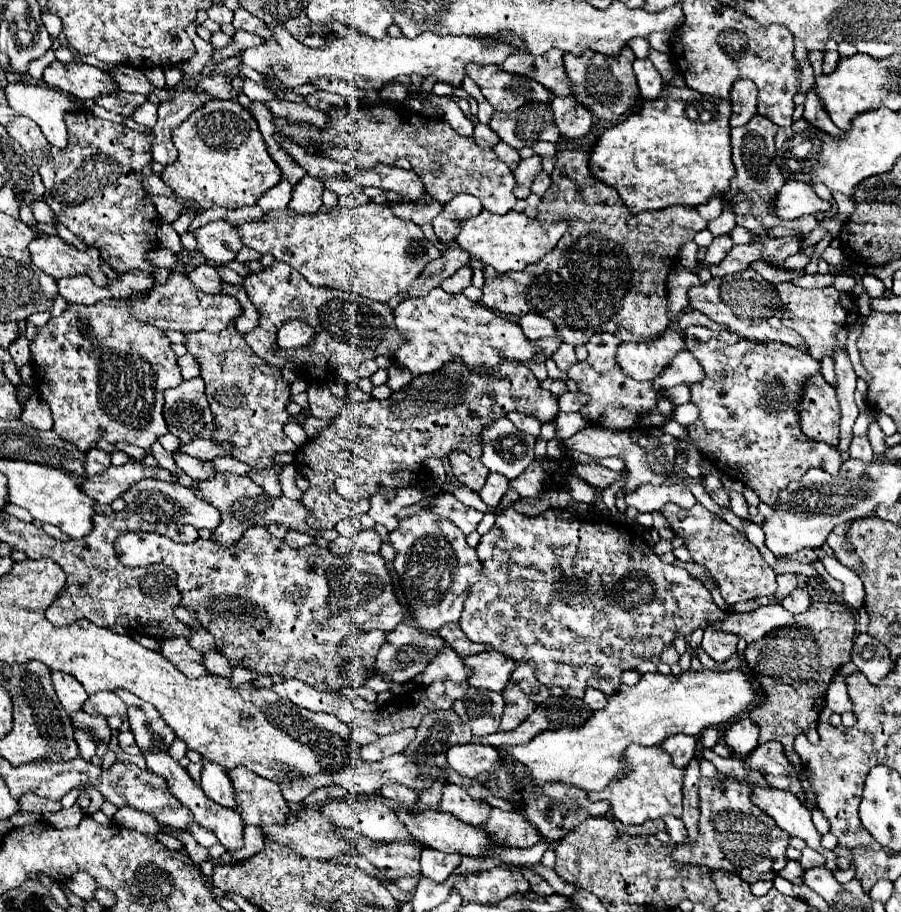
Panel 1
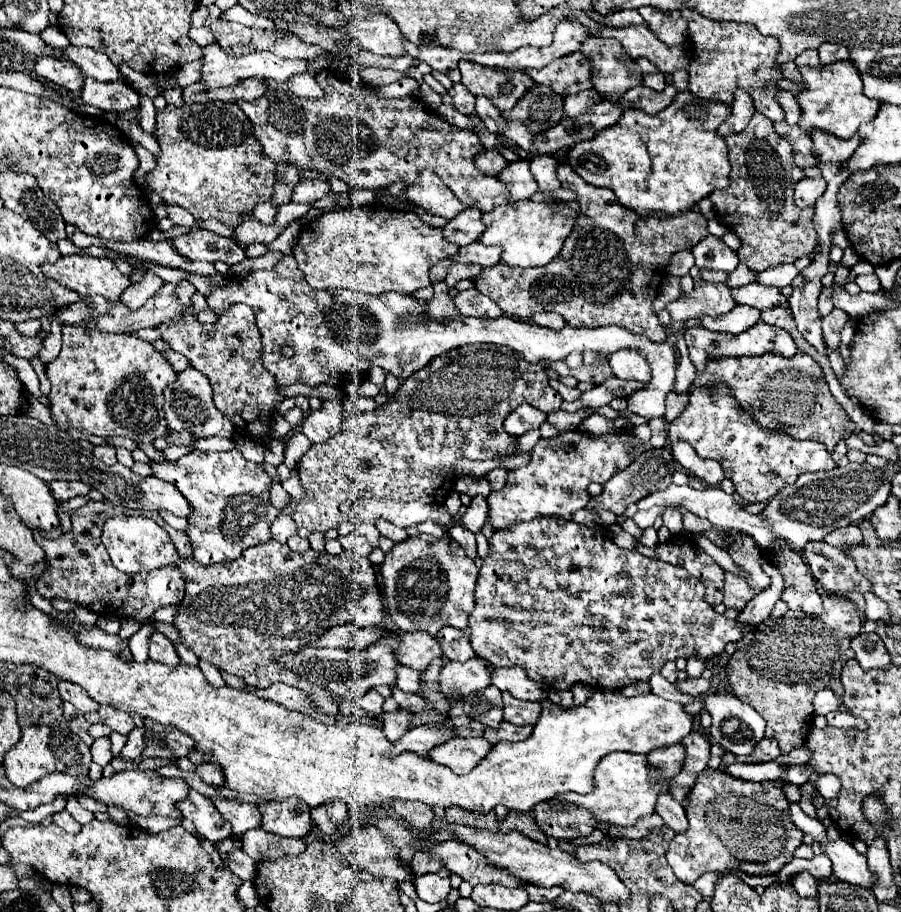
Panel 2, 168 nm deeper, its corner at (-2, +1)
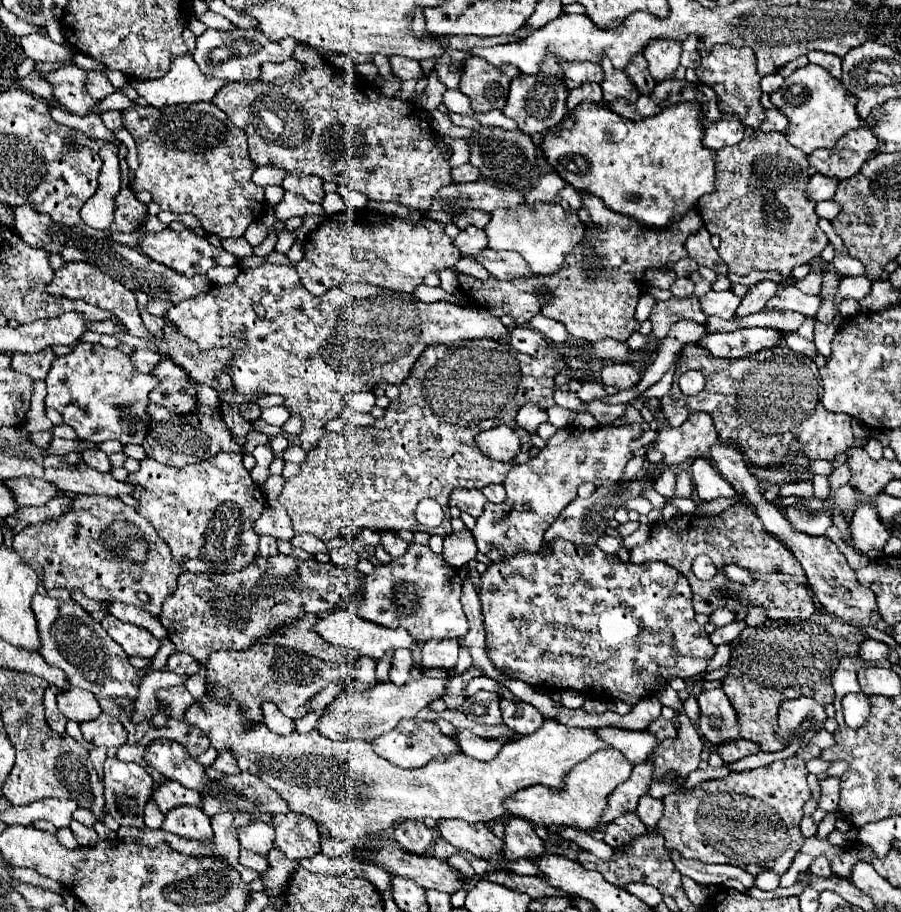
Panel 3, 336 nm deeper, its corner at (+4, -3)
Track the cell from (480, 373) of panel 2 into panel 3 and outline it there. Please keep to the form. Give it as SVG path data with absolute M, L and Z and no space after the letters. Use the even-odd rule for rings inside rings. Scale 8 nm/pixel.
M467 340L461 344L435 344L425 348L417 364L413 364L409 378L403 382L399 400L393 400L385 408L387 414L383 420L377 420L371 428L355 428L349 434L327 432L319 440L319 446L307 454L301 472L285 482L279 502L287 510L295 534L313 534L323 542L343 536L360 554L368 546L380 543L379 530L397 532L405 528L417 532L419 522L415 520L415 508L421 498L433 498L447 510L453 488L483 488L485 484L503 482L509 466L481 454L473 440L475 434L479 428L499 424L515 426L515 414L527 402L539 404L545 410L553 406L555 376L559 372L561 358L555 350L547 348L541 348L537 356L517 352L513 346L497 340Z

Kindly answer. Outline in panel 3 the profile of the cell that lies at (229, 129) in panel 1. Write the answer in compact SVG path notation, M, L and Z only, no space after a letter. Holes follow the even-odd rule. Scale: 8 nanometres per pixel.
M197 102L197 104L173 104L173 106L165 106L165 108L153 108L153 106L129 106L123 110L123 128L133 136L135 144L137 144L137 158L139 158L139 168L135 170L135 180L131 182L131 188L133 190L147 190L151 192L153 196L153 202L157 202L163 210L169 210L169 212L175 212L175 214L193 214L197 216L197 220L201 222L201 226L205 228L207 234L217 234L219 238L235 238L235 236L243 236L245 228L255 222L257 218L263 216L265 212L265 190L261 186L255 186L251 182L251 176L255 172L255 164L253 160L249 158L249 152L247 152L247 136L241 128L233 126L233 122L217 108L213 106L211 102Z

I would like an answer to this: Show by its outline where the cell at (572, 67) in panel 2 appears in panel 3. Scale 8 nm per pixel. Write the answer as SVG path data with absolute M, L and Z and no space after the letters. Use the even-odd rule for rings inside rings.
M567 62L567 78L565 78L565 86L569 90L577 88L579 84L585 82L603 82L603 68L601 64L593 64L593 62Z

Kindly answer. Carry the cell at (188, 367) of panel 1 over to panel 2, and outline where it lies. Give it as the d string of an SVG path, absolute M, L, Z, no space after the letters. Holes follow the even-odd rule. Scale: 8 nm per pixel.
M169 350L169 352L163 352L165 356L167 356L167 360L171 362L171 366L175 368L175 372L183 372L185 368L189 368L191 366L191 362L183 356L183 354L179 354L179 352L173 352L173 350Z

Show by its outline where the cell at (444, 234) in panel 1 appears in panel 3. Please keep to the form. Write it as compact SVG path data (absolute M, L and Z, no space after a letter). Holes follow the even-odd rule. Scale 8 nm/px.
M465 228L455 238L455 246L461 250L463 256L477 256L477 252L483 252L487 248L487 236L479 228Z

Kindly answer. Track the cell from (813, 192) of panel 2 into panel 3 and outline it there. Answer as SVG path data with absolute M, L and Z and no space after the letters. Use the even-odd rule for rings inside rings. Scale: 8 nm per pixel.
M815 174L811 180L809 180L809 188L807 188L807 196L815 202L821 202L821 200L829 200L833 198L835 190L837 190L837 184L839 180L833 180L829 176L823 176L823 174Z

